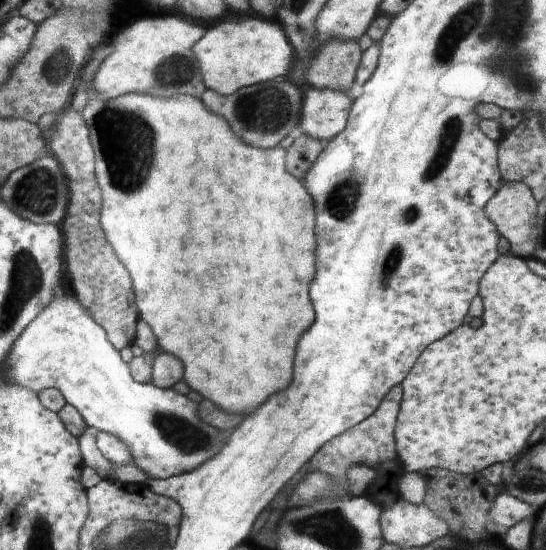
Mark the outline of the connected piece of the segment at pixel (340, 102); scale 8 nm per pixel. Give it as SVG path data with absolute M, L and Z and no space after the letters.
M308 88L298 133L329 142L347 126L354 106L353 93Z

